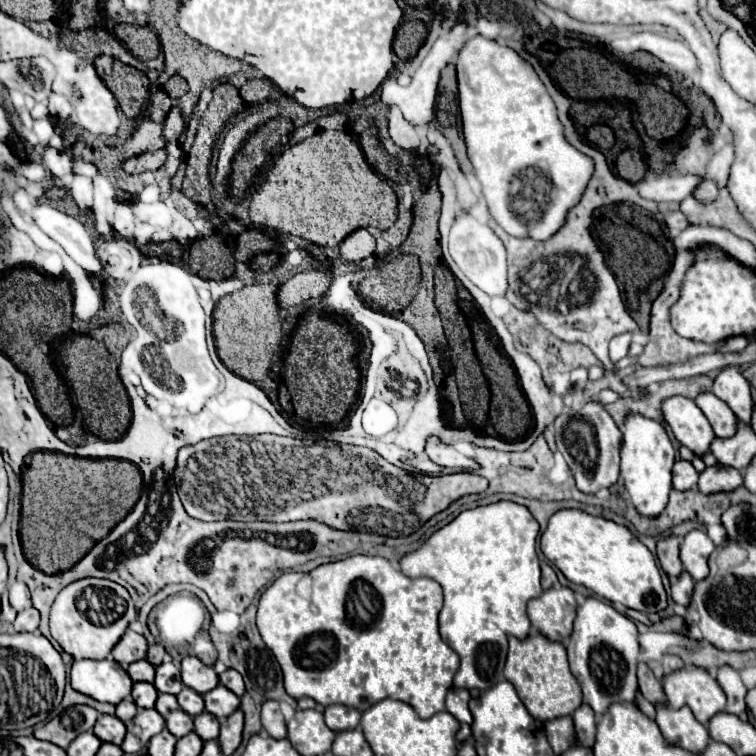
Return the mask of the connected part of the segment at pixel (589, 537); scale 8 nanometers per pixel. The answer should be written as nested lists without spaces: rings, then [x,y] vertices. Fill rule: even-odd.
[[[562,508],[550,516],[540,536],[540,550],[570,582],[594,590],[600,598],[642,610],[644,614],[666,608],[666,592],[656,558],[626,526],[614,520],[584,510]]]

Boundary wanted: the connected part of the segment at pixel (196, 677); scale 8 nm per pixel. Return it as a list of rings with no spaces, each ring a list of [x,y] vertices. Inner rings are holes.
[[[184,656],[180,672],[182,672],[182,682],[200,696],[218,686],[218,674],[210,666],[202,664],[196,656]]]

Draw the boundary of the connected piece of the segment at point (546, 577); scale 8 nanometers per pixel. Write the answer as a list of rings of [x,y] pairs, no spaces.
[[[542,564],[542,588],[548,590],[548,588],[552,588],[556,584],[558,584],[558,578],[556,578],[556,572],[552,570],[552,566]]]

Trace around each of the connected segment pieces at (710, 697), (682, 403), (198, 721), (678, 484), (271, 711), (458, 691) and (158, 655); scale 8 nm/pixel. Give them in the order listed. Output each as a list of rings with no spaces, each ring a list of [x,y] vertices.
[[[698,666],[680,668],[664,676],[662,686],[672,708],[680,708],[682,704],[690,706],[696,720],[702,724],[706,724],[726,706],[724,690],[720,684],[704,668]]]
[[[670,396],[662,400],[662,414],[680,444],[696,454],[708,452],[708,442],[712,442],[714,434],[694,400],[688,400],[686,396]]]
[[[202,712],[198,716],[194,716],[194,732],[206,742],[206,740],[214,740],[218,738],[218,720],[212,718],[212,714]]]
[[[676,460],[672,468],[672,482],[676,490],[690,490],[696,488],[698,482],[698,472],[688,460]]]
[[[266,700],[262,704],[262,726],[272,738],[286,738],[286,722],[276,700]]]
[[[452,688],[446,696],[446,712],[452,714],[458,722],[472,724],[472,714],[468,710],[470,694],[464,688]]]
[[[152,644],[152,646],[148,648],[148,656],[146,656],[146,660],[148,660],[152,666],[158,666],[158,664],[162,662],[164,656],[166,656],[164,646],[160,646],[160,644]]]

